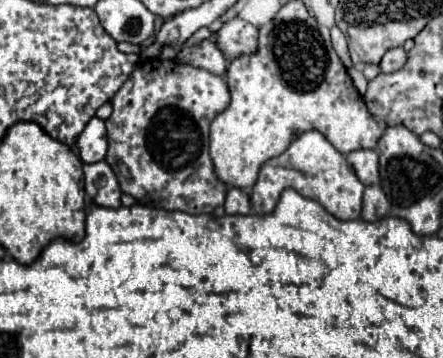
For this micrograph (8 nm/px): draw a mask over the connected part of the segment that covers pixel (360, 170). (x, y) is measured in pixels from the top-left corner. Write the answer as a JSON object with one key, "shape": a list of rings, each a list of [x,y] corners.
{"shape":[[[355,150],[347,154],[347,162],[353,166],[357,178],[365,186],[379,182],[379,160],[375,150]]]}

